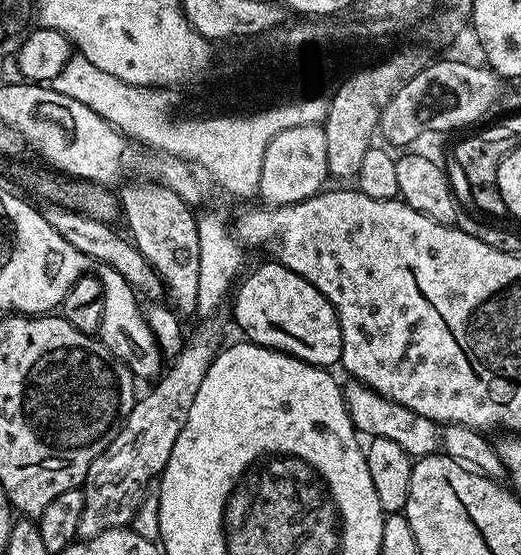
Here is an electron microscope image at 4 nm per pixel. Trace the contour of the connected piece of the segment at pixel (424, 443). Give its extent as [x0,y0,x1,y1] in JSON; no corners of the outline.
[342,381,441,457]

